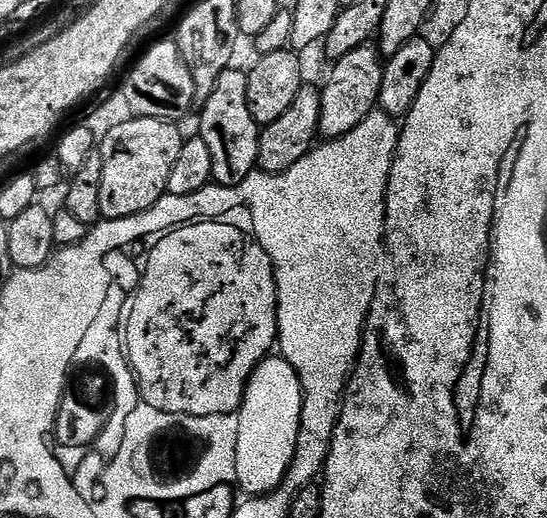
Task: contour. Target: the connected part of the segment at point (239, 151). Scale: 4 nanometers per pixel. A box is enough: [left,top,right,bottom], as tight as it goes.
[199,67,261,188]

